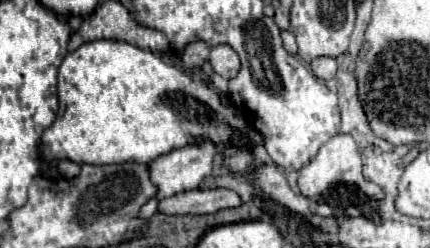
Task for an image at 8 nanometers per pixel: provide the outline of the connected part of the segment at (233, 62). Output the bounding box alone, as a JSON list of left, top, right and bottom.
[209,44,239,78]

